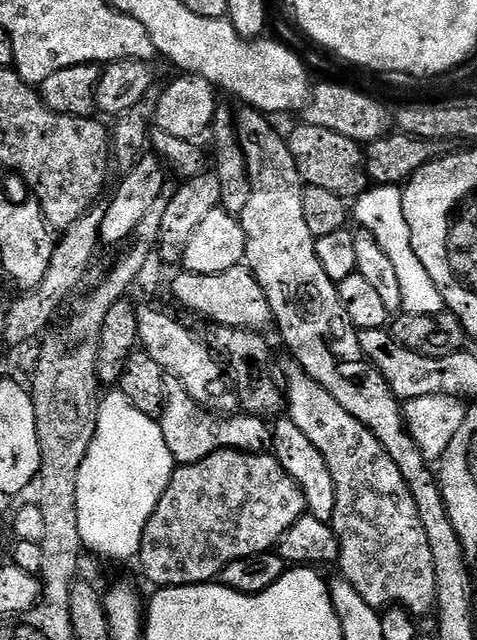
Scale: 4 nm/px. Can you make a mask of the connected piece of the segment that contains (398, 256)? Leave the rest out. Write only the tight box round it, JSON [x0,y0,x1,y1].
[354,185,446,314]

